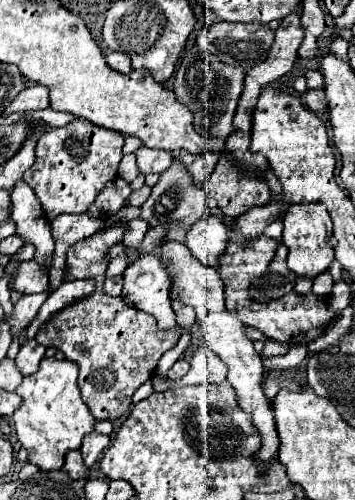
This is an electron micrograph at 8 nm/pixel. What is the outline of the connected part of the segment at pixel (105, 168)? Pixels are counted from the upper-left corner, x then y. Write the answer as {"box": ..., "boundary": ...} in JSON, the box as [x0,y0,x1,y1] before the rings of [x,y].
{"box":[23,118,125,220],"boundary":[[[75,118],[61,128],[49,128],[37,142],[35,164],[23,174],[23,180],[37,194],[45,216],[51,220],[65,212],[85,212],[103,184],[117,176],[123,142],[125,138],[119,132],[99,128],[83,118]]]}

